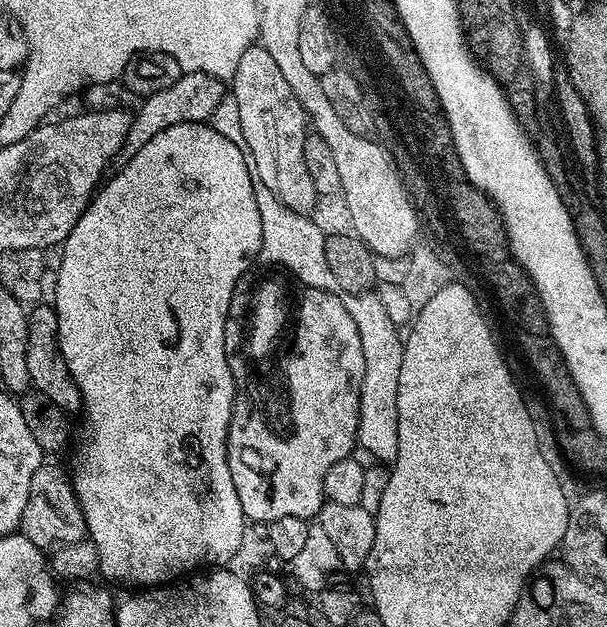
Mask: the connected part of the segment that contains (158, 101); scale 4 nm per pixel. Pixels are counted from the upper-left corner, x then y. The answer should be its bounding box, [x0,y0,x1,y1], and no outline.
[120,72,224,159]

